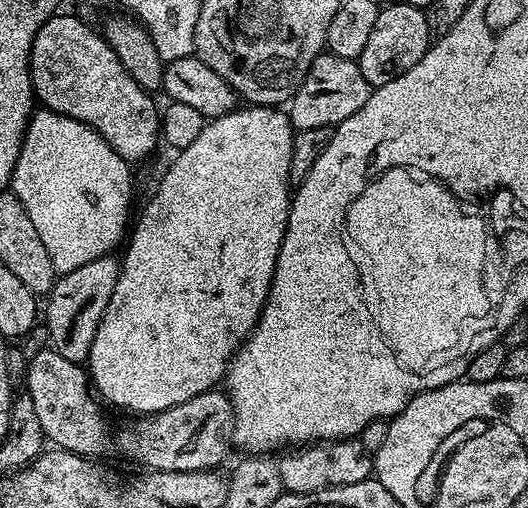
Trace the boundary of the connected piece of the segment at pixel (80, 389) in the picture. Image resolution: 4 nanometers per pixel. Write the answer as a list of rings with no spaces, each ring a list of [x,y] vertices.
[[[53,348],[36,352],[26,364],[25,393],[36,404],[36,416],[40,416],[40,428],[55,447],[67,450],[69,454],[95,456],[110,446],[110,426],[104,415],[98,411],[100,402],[92,393],[88,374],[79,363],[64,360]]]

